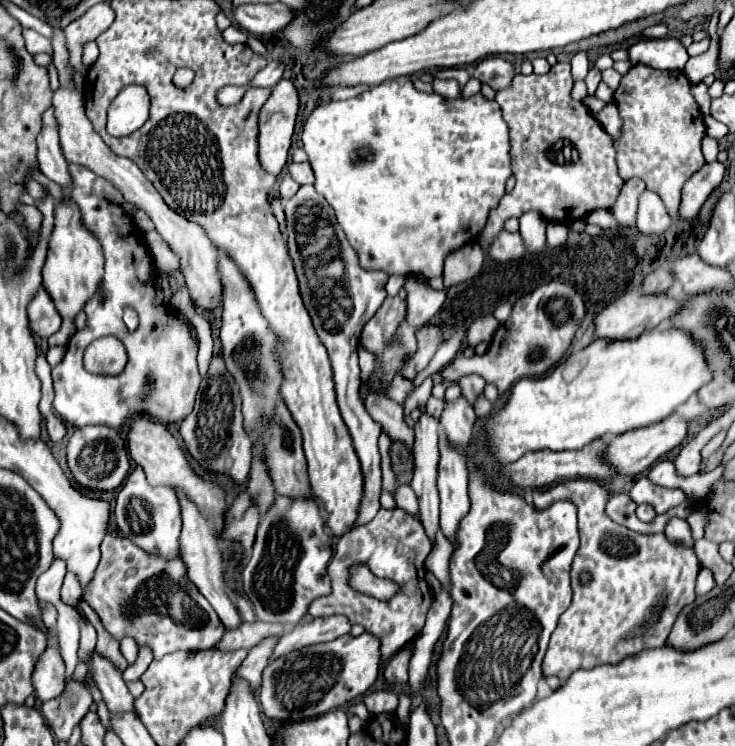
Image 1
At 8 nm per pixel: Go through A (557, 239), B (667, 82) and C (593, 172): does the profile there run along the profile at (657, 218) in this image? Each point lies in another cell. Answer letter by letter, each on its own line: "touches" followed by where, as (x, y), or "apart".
A: apart
B: touches (662, 202)
C: apart

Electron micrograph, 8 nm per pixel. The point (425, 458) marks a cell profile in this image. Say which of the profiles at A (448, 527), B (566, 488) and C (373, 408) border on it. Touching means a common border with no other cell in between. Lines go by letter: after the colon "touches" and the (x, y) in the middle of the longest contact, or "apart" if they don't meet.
A: touches (436, 480)
B: apart
C: touches (413, 438)

